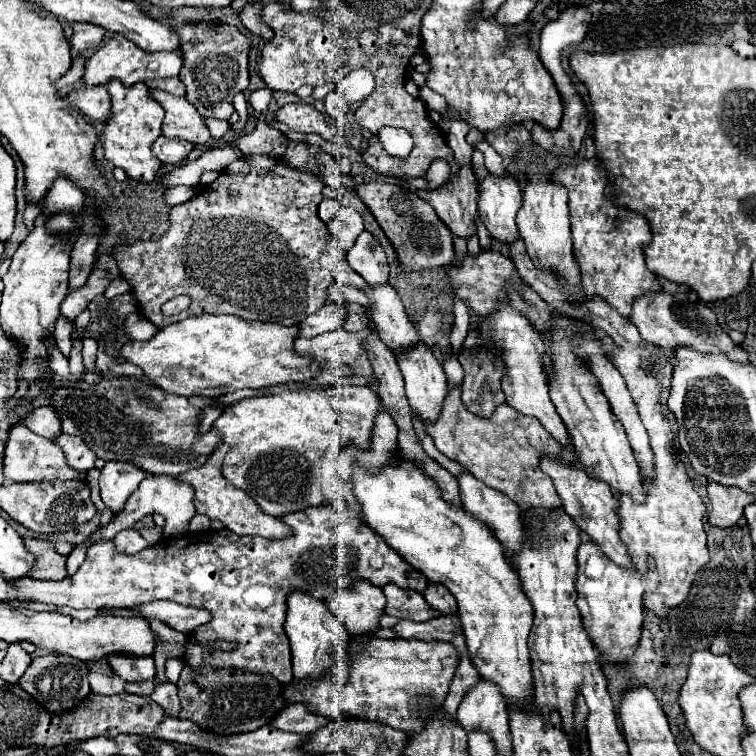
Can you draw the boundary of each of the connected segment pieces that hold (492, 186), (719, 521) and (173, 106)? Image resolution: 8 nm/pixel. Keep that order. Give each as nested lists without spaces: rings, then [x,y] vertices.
[[[488,175],[484,181],[480,181],[480,197],[478,197],[478,211],[480,211],[480,219],[486,225],[492,241],[498,243],[514,243],[516,239],[520,239],[518,231],[516,231],[516,211],[520,209],[520,187],[516,183],[516,179],[512,175],[506,177],[496,177],[496,175]]]
[[[708,483],[708,499],[710,499],[710,525],[716,527],[732,527],[744,515],[744,507],[754,503],[752,495],[738,487],[724,487],[718,483]]]
[[[152,89],[154,99],[166,111],[162,123],[162,135],[170,139],[184,139],[196,147],[206,147],[210,143],[210,131],[200,117],[200,113],[184,97],[174,97],[166,91]]]

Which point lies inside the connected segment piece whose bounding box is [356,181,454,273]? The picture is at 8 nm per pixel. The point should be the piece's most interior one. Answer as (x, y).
(422, 241)

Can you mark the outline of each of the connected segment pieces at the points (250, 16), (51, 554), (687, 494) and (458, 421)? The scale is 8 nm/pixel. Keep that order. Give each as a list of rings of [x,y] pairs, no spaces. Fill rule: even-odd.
[[[254,3],[254,5],[246,5],[242,11],[240,11],[240,21],[242,25],[252,33],[252,35],[258,35],[262,37],[264,41],[270,41],[274,37],[274,31],[260,19],[262,15],[262,3]]]
[[[40,539],[40,545],[44,547],[44,551],[36,553],[32,579],[50,579],[50,581],[66,579],[66,557],[58,555],[54,545],[46,539]]]
[[[600,337],[604,349],[610,353],[610,359],[624,375],[626,385],[632,393],[632,399],[640,411],[640,419],[650,435],[650,445],[654,451],[654,465],[656,477],[654,481],[644,479],[646,489],[646,503],[634,503],[628,495],[620,495],[620,537],[622,543],[628,547],[636,571],[642,575],[648,571],[648,561],[654,561],[656,571],[660,575],[660,585],[656,593],[644,595],[644,607],[652,611],[658,619],[666,619],[672,607],[678,607],[682,599],[688,597],[688,591],[694,583],[694,575],[708,563],[708,549],[706,549],[706,533],[702,517],[706,513],[706,505],[702,503],[700,495],[696,493],[694,485],[690,483],[684,465],[680,465],[676,451],[674,451],[674,433],[668,421],[662,415],[660,399],[660,383],[650,369],[640,369],[640,351],[638,349],[622,349],[610,337]]]
[[[454,387],[444,399],[440,419],[436,423],[426,423],[424,427],[426,433],[434,439],[440,453],[444,453],[448,459],[458,461],[464,469],[468,469],[476,479],[484,481],[488,487],[508,495],[520,505],[522,511],[562,507],[552,479],[548,479],[540,471],[540,459],[544,455],[552,455],[554,459],[568,459],[570,463],[574,463],[576,455],[570,449],[558,445],[536,417],[522,415],[502,403],[496,407],[490,419],[482,419],[464,407],[460,399],[460,389]]]

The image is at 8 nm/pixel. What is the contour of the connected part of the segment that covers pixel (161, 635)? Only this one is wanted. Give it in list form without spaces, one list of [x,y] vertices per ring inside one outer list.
[[[148,619],[148,623],[150,623],[152,631],[154,631],[154,633],[158,635],[158,639],[160,639],[160,647],[158,647],[156,657],[154,657],[156,671],[158,671],[158,673],[156,673],[156,681],[168,681],[168,679],[166,679],[166,667],[164,667],[164,663],[166,663],[168,657],[176,657],[176,655],[182,653],[182,649],[184,649],[184,639],[186,639],[186,637],[184,637],[182,633],[174,631],[172,627],[160,623],[158,619]]]

